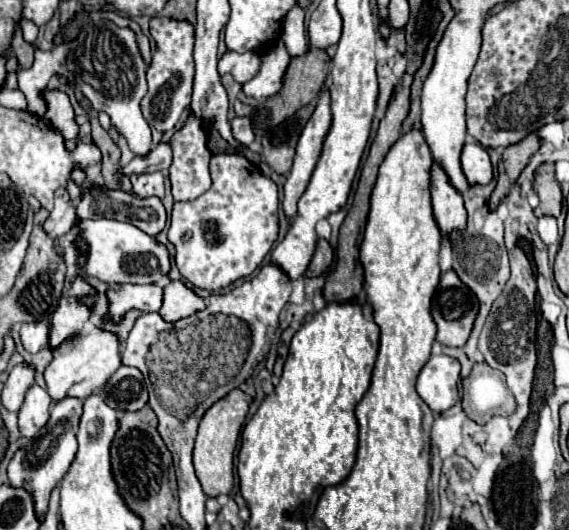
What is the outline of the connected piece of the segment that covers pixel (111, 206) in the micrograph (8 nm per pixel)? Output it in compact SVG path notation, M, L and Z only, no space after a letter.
M89 187L83 191L85 199L81 199L81 203L77 203L77 219L99 219L99 217L109 217L109 219L117 219L117 221L129 221L131 225L139 227L141 231L145 231L147 235L155 237L157 233L163 231L165 221L167 221L167 213L163 203L157 197L149 197L149 199L141 199L137 195L129 195L123 191L109 191L103 187Z

